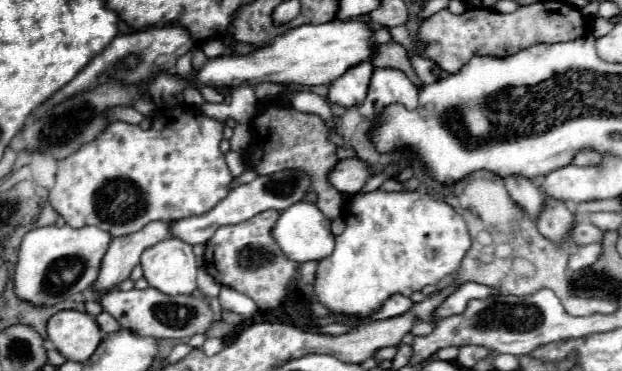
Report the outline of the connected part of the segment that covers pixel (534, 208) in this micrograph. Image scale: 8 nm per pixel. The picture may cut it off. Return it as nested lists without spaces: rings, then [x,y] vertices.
[[[509,176],[503,178],[505,186],[509,190],[509,196],[513,198],[515,204],[519,204],[533,220],[539,216],[539,212],[543,210],[543,200],[545,200],[545,192],[529,178],[521,178],[521,176]]]

